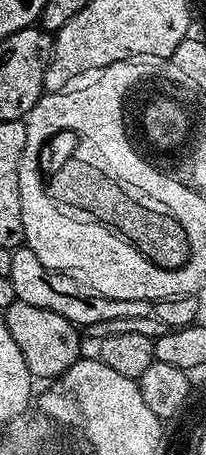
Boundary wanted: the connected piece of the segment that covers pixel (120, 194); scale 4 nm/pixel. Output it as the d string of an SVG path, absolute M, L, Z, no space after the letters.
M72 159L69 163L62 164L52 176L50 174L47 176L46 186L48 196L55 203L59 203L69 212L79 213L89 220L103 223L130 245L134 245L134 249L138 249L157 267L170 271L181 270L176 264L176 251L184 251L184 258L189 259L186 233L184 229L176 231L179 223L174 217L147 202L139 203L138 200L131 199L123 186L106 177L89 161Z

